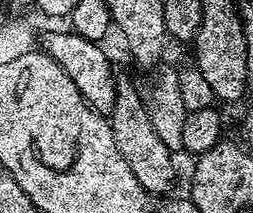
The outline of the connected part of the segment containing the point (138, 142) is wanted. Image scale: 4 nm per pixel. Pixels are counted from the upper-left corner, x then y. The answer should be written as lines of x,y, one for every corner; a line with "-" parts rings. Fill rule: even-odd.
119,75
116,86
116,106
112,106
109,114
112,138
116,138
116,150
120,150
120,158
128,162
128,170
136,174
136,182
144,186
144,190
151,194
166,192
174,184
175,153
160,142
160,134
152,127
152,118
148,118
148,110
143,93
128,77

